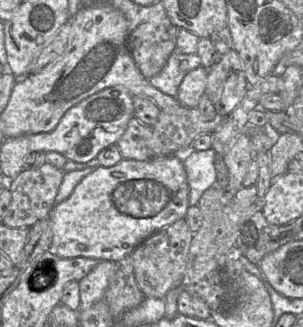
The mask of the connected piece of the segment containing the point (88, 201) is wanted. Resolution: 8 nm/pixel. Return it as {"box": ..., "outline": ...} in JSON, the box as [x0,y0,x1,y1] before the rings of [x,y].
{"box":[49,156,189,262],"outline":[[[176,156],[147,161],[121,160],[112,167],[92,169],[63,202],[54,205],[49,219],[53,240],[49,252],[60,258],[86,257],[116,262],[131,256],[135,248],[152,234],[184,219],[189,208],[189,185],[182,159]]]}

